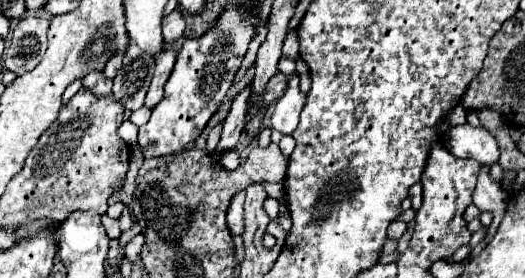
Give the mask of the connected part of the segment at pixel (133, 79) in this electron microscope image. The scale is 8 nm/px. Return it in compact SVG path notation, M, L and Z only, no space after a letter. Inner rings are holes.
M131 41L123 57L123 67L117 71L113 83L113 95L127 111L135 111L143 107L153 71L155 71L153 55L141 51L139 45Z

